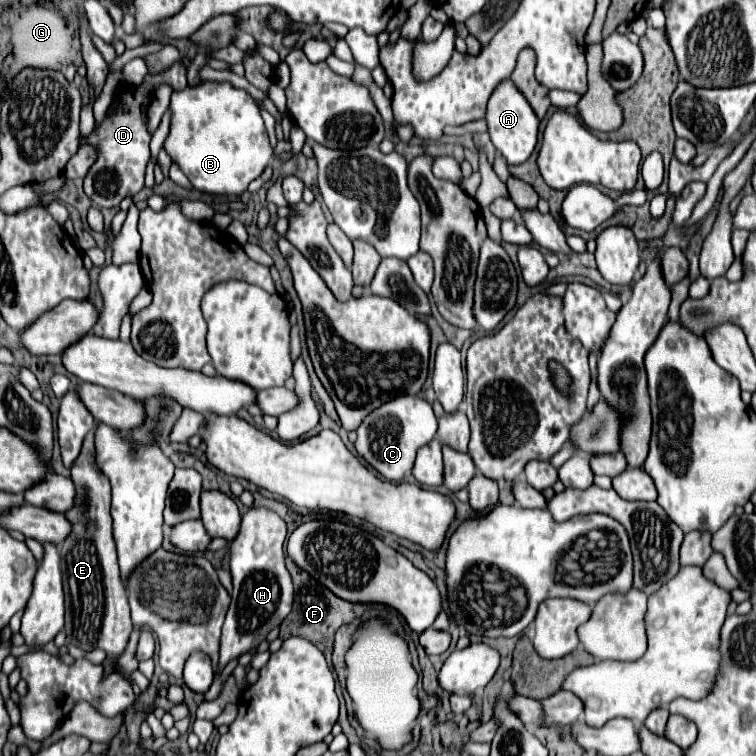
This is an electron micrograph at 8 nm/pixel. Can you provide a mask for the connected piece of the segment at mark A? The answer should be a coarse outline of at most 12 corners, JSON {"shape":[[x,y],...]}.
{"shape":[[512,80],[486,110],[492,144],[522,164],[538,142],[540,120]]}

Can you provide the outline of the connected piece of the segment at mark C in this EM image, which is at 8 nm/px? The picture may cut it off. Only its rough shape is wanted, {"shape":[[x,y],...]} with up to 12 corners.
{"shape":[[422,396],[382,404],[358,428],[356,452],[402,482],[438,430]]}

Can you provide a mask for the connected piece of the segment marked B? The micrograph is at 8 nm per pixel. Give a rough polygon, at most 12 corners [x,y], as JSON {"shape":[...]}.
{"shape":[[244,90],[172,92],[164,148],[198,190],[242,194],[274,158]]}

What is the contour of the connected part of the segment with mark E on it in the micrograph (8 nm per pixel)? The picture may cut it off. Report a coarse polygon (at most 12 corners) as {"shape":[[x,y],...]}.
{"shape":[[94,430],[70,472],[58,546],[66,638],[124,652],[130,606]]}

